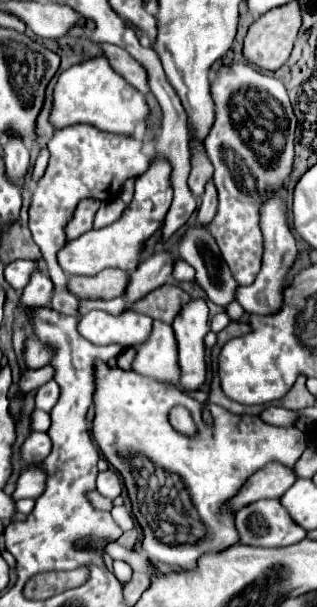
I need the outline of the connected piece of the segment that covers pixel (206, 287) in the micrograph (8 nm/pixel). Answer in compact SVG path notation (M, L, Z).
M194 228L188 236L184 236L178 244L178 256L192 264L196 270L194 280L210 302L226 308L236 300L238 282L224 264L216 242L206 228Z

